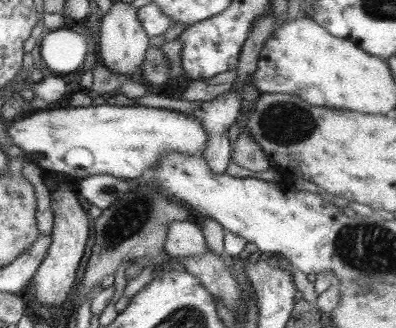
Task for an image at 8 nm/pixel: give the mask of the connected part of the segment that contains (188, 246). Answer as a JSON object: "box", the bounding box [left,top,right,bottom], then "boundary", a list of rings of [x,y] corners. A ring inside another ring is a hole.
{"box":[164,220,209,258],"boundary":[[[182,220],[168,224],[164,250],[173,258],[185,258],[202,256],[209,248],[202,229],[188,220]]]}

